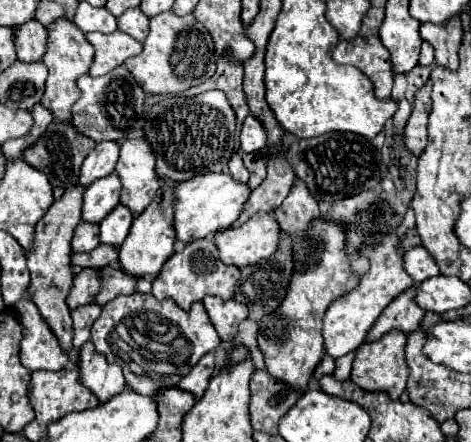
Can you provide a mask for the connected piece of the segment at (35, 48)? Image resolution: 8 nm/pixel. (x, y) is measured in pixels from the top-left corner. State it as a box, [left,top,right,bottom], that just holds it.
[16,19,48,63]

